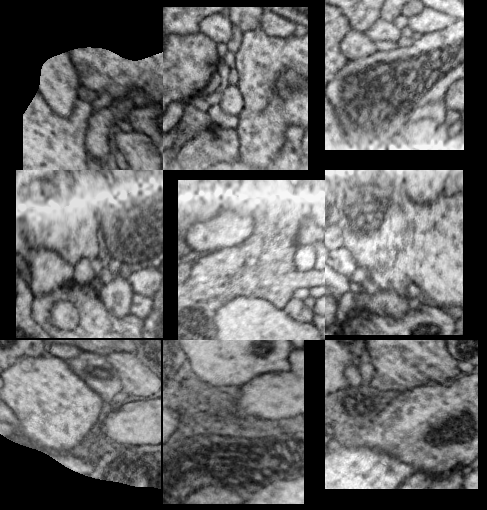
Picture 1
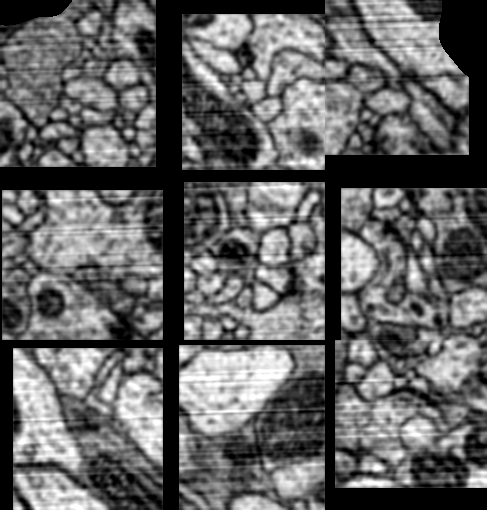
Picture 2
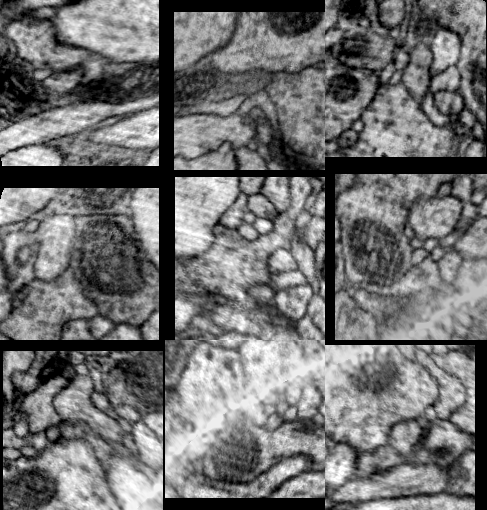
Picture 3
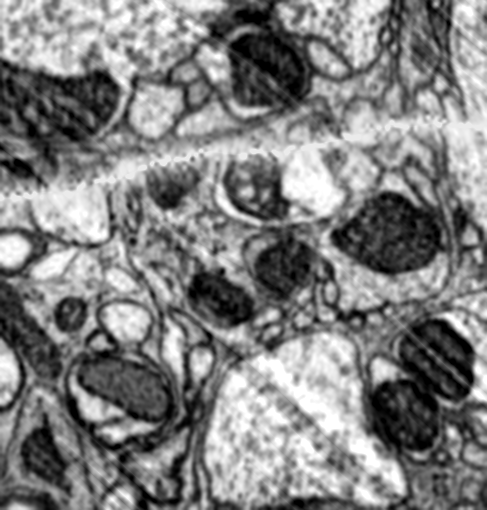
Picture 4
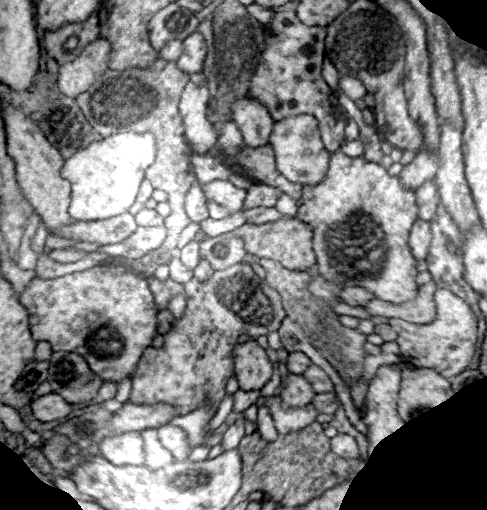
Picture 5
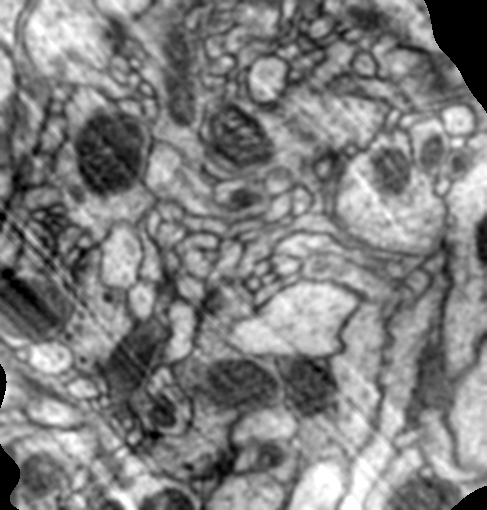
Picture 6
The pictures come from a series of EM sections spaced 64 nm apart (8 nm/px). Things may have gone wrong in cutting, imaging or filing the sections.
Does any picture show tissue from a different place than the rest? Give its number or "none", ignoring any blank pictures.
4

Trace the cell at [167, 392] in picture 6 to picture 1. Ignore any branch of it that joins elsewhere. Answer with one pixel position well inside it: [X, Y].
[141, 305]

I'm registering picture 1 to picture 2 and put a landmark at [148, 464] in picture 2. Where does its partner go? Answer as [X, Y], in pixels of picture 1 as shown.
[263, 428]

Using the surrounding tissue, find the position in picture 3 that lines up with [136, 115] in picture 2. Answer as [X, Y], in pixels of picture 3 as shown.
[435, 259]

